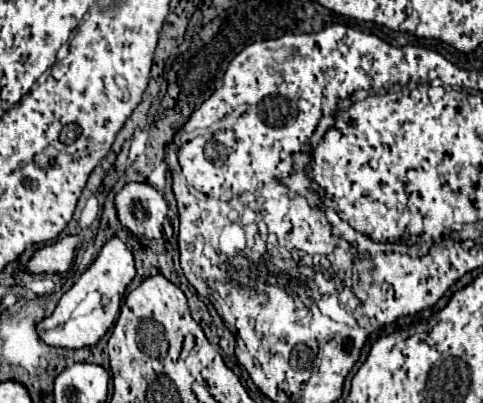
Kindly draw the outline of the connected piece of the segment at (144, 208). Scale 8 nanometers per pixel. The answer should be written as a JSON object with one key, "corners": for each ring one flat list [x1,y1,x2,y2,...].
{"corners":[[127,183,115,197,117,217,141,239,161,239,167,219,167,201,147,183]]}

